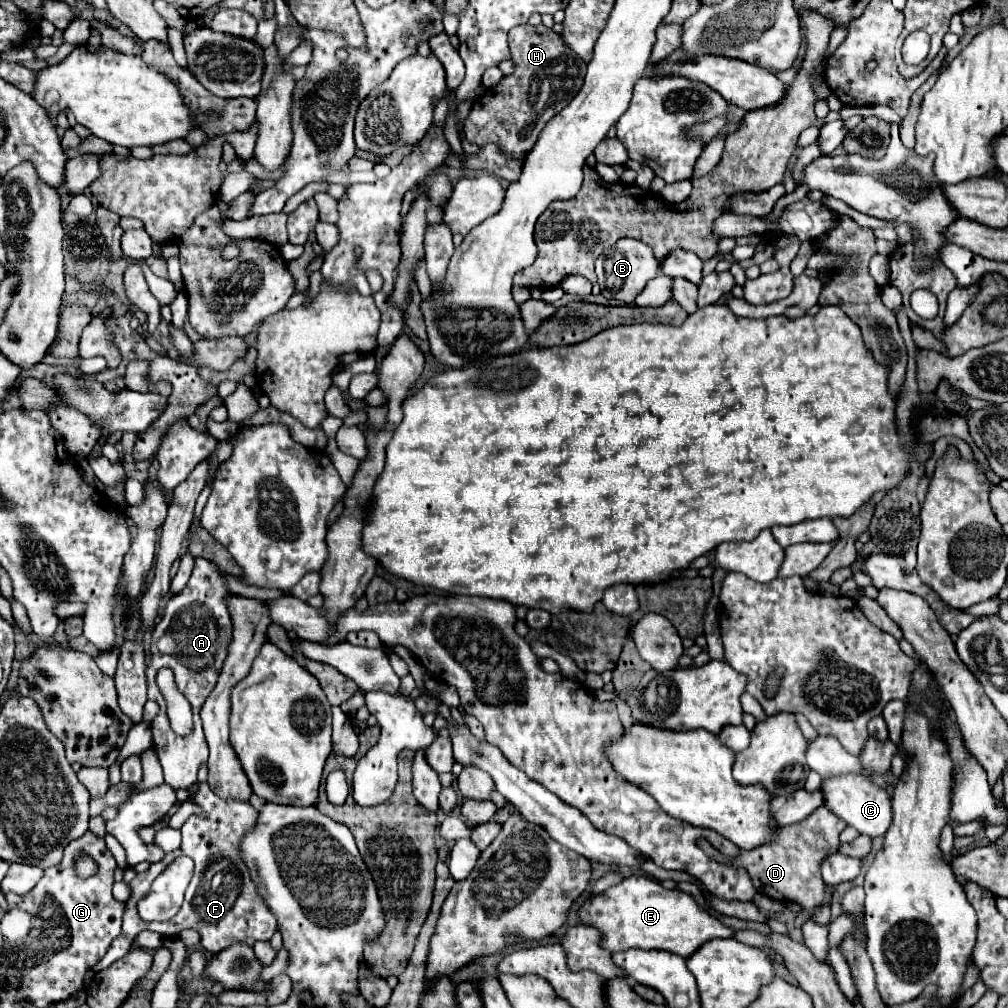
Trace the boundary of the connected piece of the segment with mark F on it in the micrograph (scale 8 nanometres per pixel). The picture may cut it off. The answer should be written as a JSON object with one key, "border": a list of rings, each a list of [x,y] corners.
{"border":[[[205,781],[197,783],[197,791],[191,799],[199,809],[203,809],[203,813],[207,817],[191,815],[181,827],[183,841],[175,855],[189,855],[195,861],[193,879],[185,893],[185,903],[181,907],[181,911],[169,921],[153,921],[153,923],[147,923],[137,915],[137,901],[141,899],[141,895],[147,895],[147,891],[151,889],[151,881],[169,865],[169,861],[173,861],[173,857],[167,853],[159,863],[153,863],[147,871],[137,875],[139,879],[133,881],[133,885],[137,885],[137,887],[133,889],[133,897],[125,905],[123,933],[109,947],[107,955],[93,967],[95,971],[107,969],[113,961],[121,959],[129,951],[131,941],[143,929],[161,933],[163,937],[179,935],[183,929],[189,929],[189,927],[197,929],[201,935],[201,943],[203,943],[205,951],[209,951],[209,953],[217,953],[237,941],[253,945],[259,939],[263,939],[263,941],[271,939],[271,935],[277,927],[277,921],[271,915],[269,907],[263,903],[263,899],[259,899],[259,891],[247,871],[247,865],[243,863],[243,857],[239,855],[239,843],[241,843],[243,835],[247,831],[251,831],[251,827],[255,827],[255,823],[257,823],[257,811],[251,807],[251,803],[219,799],[207,787]]]}

